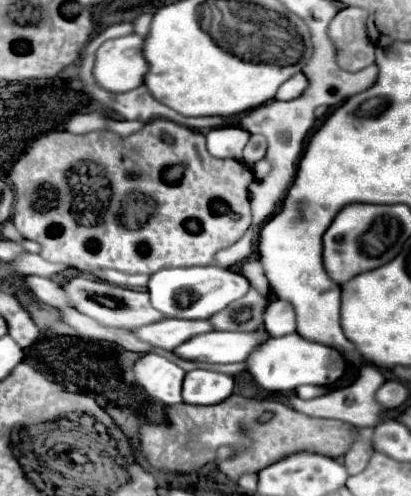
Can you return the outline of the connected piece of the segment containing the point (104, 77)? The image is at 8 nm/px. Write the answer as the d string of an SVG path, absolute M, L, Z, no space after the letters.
M129 34L99 46L93 66L95 82L109 92L127 92L143 84L147 62L141 54L143 38Z

